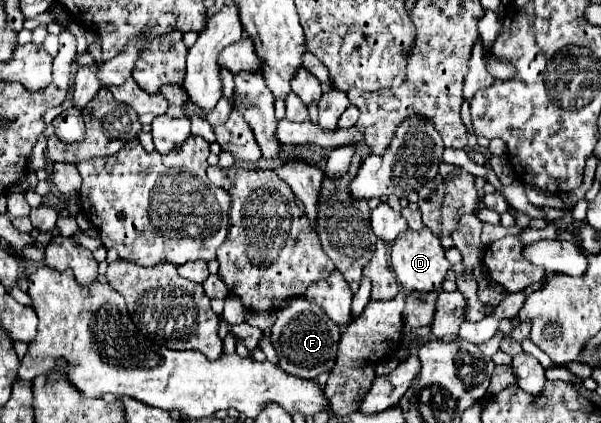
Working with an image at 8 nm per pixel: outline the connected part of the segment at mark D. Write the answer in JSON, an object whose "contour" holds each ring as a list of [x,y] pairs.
{"contour":[[[410,228],[404,230],[394,240],[390,248],[390,258],[392,258],[392,270],[396,274],[398,284],[410,292],[440,292],[446,272],[450,270],[450,262],[444,256],[440,238],[434,236],[428,228],[422,228],[420,232],[414,232]]]}

